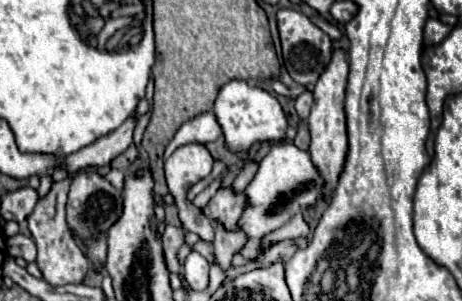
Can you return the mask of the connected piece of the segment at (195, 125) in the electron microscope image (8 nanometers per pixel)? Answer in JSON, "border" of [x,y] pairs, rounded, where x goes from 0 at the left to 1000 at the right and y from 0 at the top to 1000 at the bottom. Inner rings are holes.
{"border":[[[444,372],[444,379],[431,379],[422,385],[418,399],[400,405],[379,458],[366,472],[361,498],[357,498],[357,525],[387,485],[400,485],[400,478],[452,478],[452,472],[465,472],[470,458],[478,452],[478,425],[461,385],[461,372]]]}

